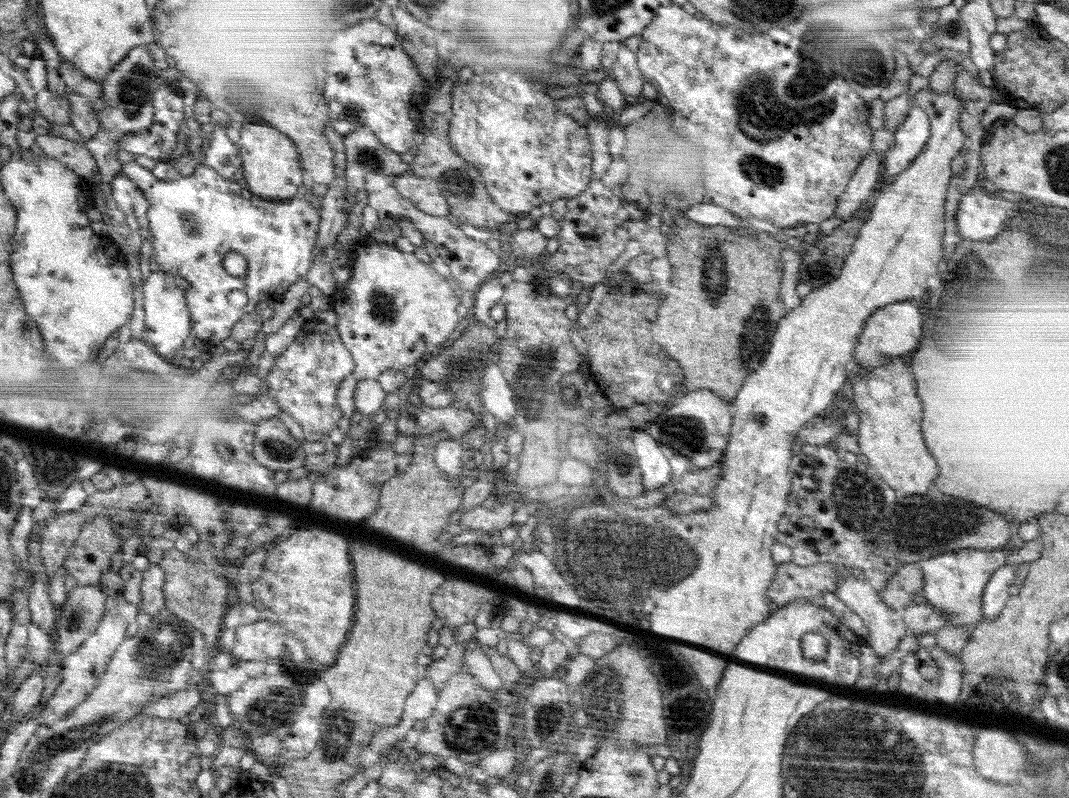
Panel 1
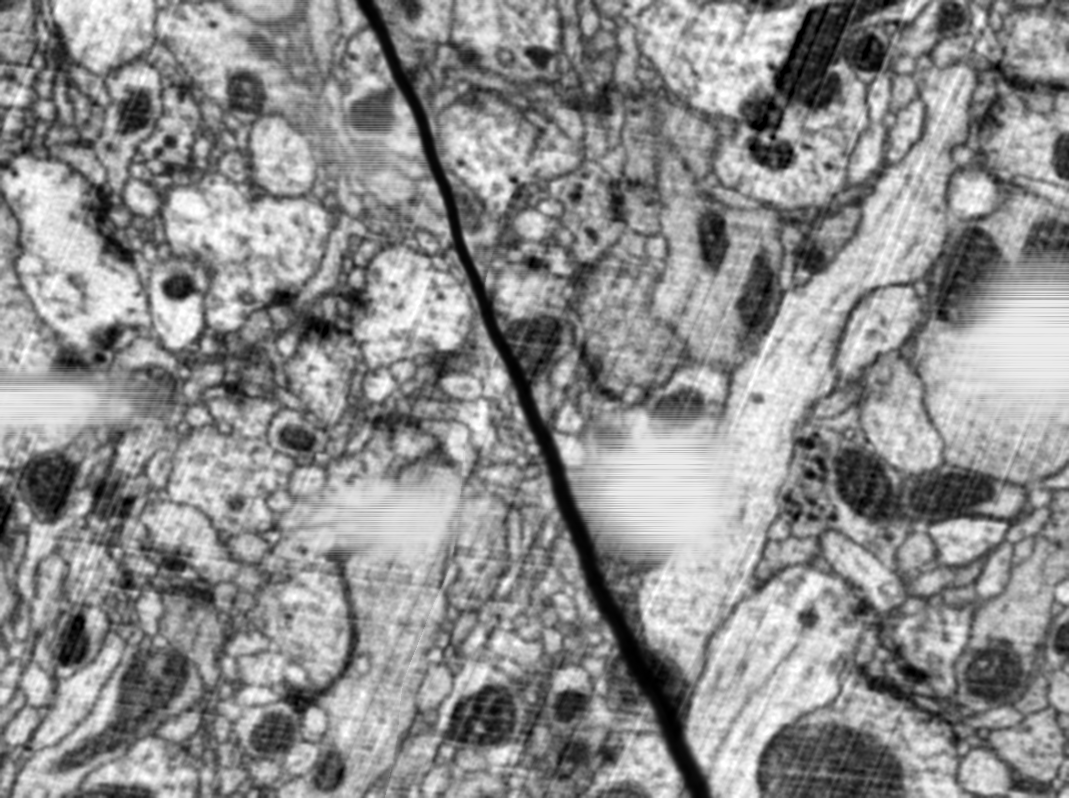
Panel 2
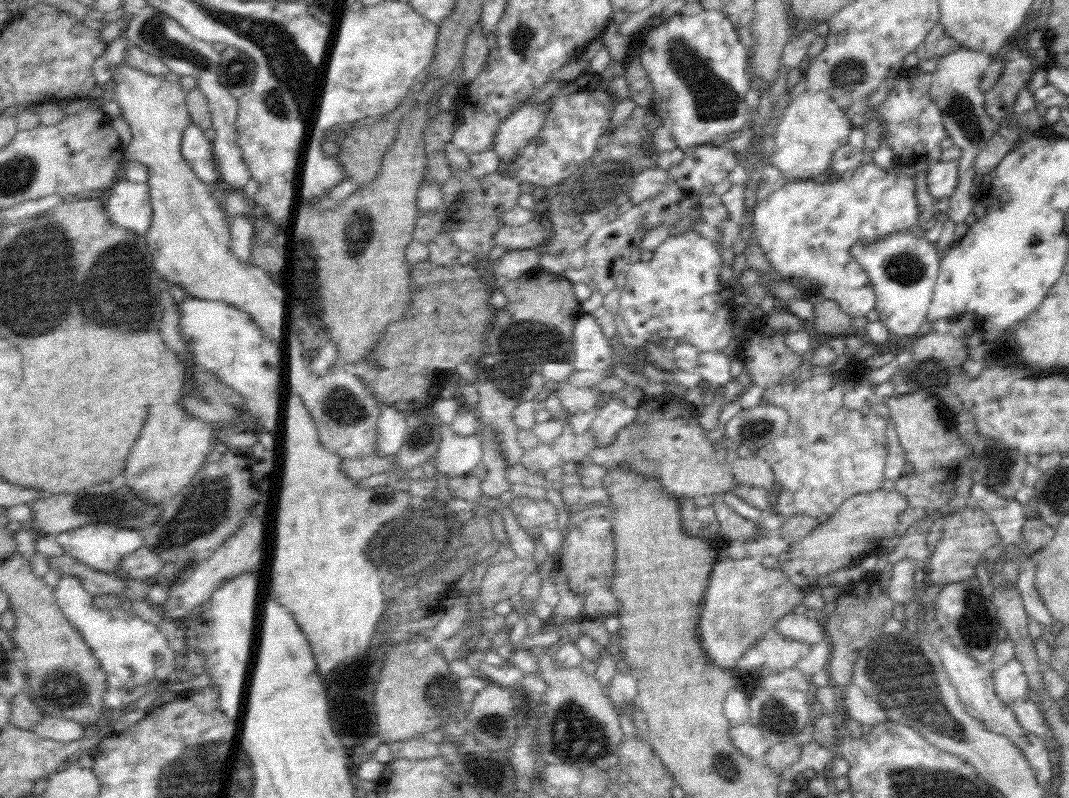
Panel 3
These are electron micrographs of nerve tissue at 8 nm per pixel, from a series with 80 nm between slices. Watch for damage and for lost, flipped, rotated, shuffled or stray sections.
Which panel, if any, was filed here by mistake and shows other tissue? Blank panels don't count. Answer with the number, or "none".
none

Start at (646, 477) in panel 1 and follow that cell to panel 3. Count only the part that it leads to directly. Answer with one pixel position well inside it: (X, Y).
(391, 426)

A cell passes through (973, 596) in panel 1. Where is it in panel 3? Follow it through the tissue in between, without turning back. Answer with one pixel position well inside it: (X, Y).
(100, 546)

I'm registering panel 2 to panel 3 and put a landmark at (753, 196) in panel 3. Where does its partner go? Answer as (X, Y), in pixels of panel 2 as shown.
(334, 208)

